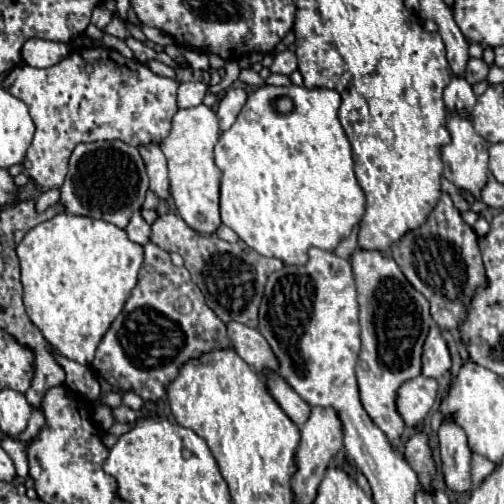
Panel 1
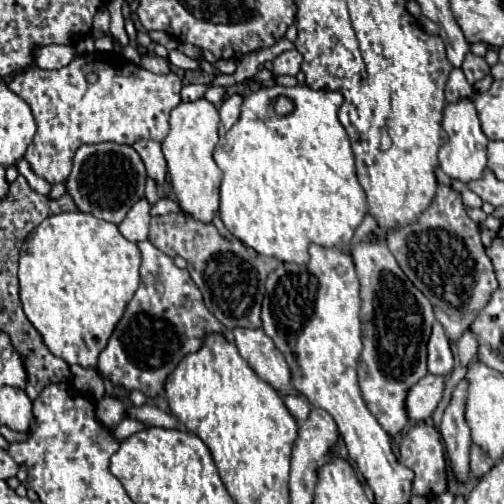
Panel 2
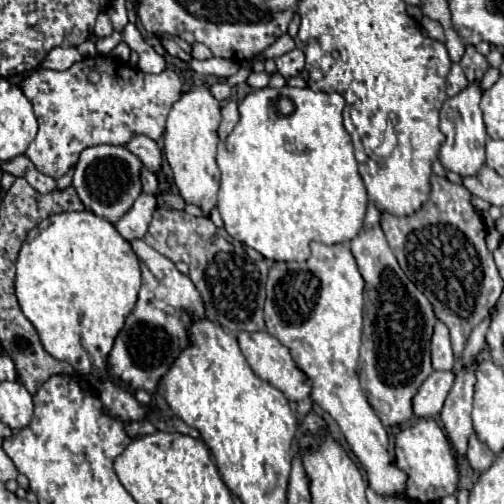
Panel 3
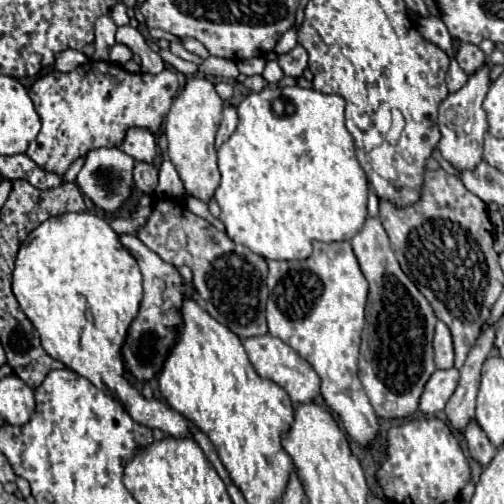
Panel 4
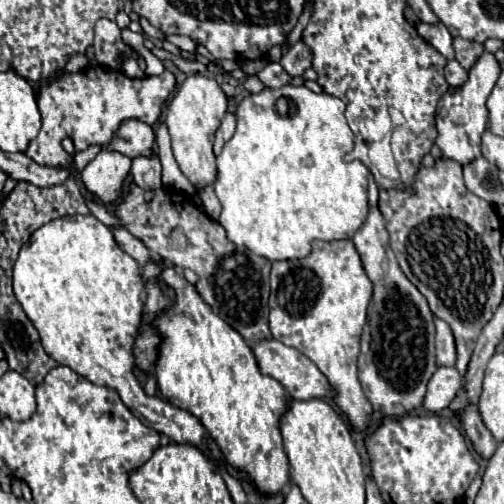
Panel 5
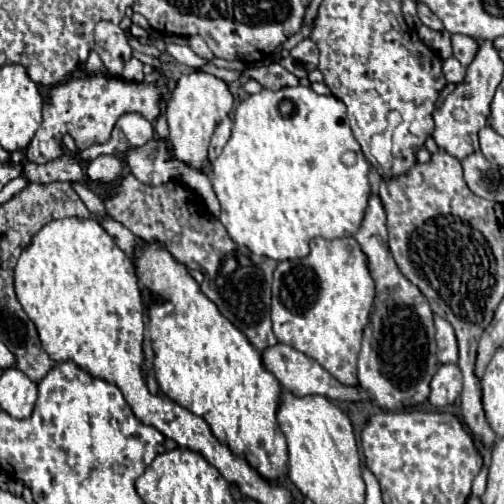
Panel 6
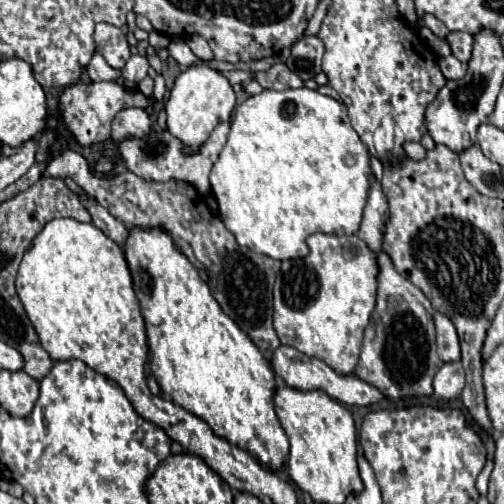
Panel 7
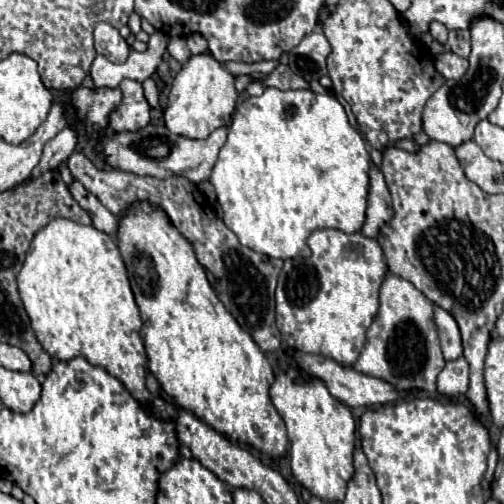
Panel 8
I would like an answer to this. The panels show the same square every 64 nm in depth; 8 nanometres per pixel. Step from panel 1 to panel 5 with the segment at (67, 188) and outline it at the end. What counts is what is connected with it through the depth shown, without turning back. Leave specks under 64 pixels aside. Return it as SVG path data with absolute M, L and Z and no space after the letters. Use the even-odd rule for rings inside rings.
M100 150L80 172L86 190L102 204L112 204L122 196L122 186L130 174L132 158L120 152Z

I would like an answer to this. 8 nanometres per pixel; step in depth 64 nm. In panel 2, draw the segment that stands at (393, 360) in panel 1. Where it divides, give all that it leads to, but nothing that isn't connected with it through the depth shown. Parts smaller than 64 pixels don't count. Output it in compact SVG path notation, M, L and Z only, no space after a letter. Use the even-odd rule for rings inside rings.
M362 240L352 248L352 260L360 282L362 300L362 354L358 366L358 382L362 398L380 426L390 434L406 428L408 416L404 398L410 386L426 376L426 344L430 338L432 314L430 300L406 278L386 242Z

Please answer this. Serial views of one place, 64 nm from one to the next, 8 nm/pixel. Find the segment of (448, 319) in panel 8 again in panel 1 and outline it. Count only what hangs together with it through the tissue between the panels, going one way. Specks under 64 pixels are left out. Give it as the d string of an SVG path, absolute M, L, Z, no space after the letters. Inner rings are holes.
M432 326L422 352L422 376L440 378L448 370L450 370L450 354L448 354L446 342L440 336L440 328Z

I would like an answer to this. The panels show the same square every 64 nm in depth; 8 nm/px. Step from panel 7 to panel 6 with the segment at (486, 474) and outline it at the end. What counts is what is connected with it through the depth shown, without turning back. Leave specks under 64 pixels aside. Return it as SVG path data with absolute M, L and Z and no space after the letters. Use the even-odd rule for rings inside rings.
M484 466L480 470L480 474L472 482L472 496L482 496L484 494L484 490L486 490L486 474L488 474L488 468Z

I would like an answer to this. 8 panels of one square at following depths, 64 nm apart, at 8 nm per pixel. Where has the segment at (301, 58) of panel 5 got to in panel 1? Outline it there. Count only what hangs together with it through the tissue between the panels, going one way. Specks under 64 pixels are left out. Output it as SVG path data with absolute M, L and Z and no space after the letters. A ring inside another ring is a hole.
M284 50L284 52L280 52L276 58L274 58L274 64L270 66L270 70L272 72L276 72L276 74L292 74L294 70L298 70L298 58L296 58L296 54L292 52L292 50Z

